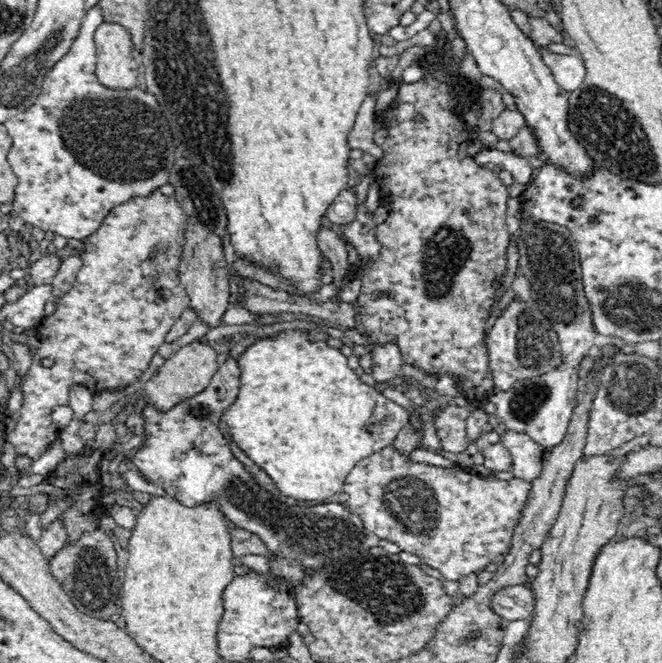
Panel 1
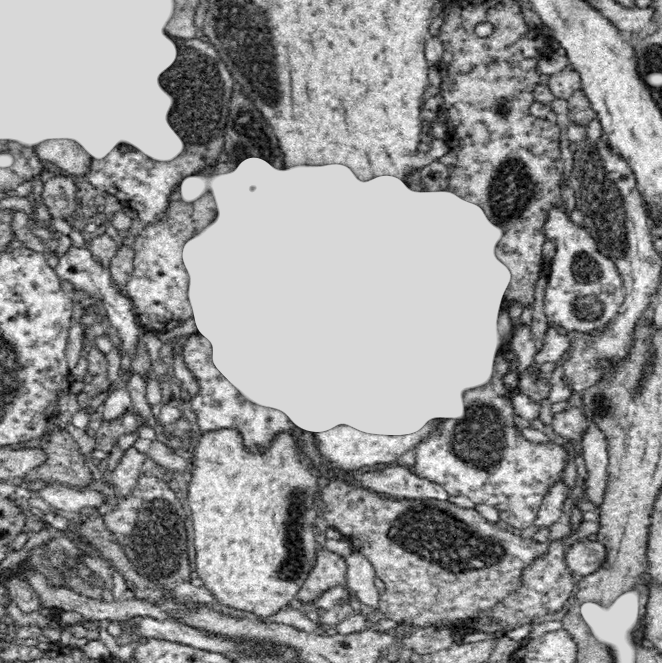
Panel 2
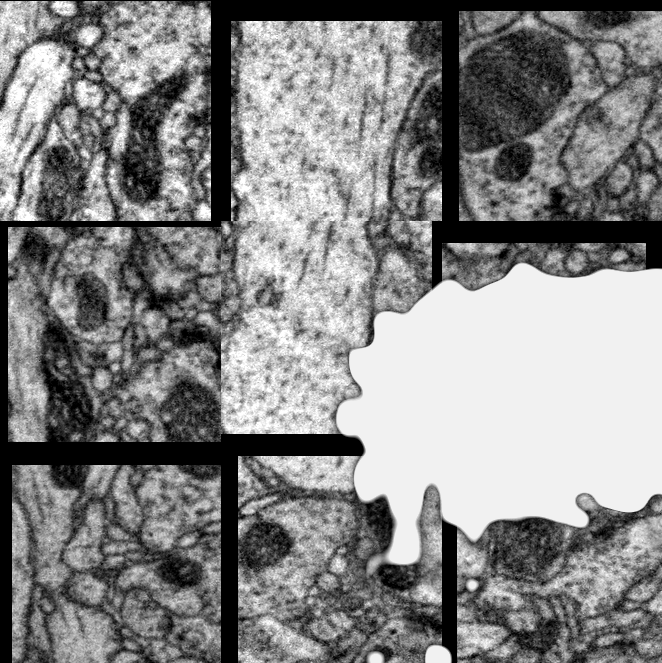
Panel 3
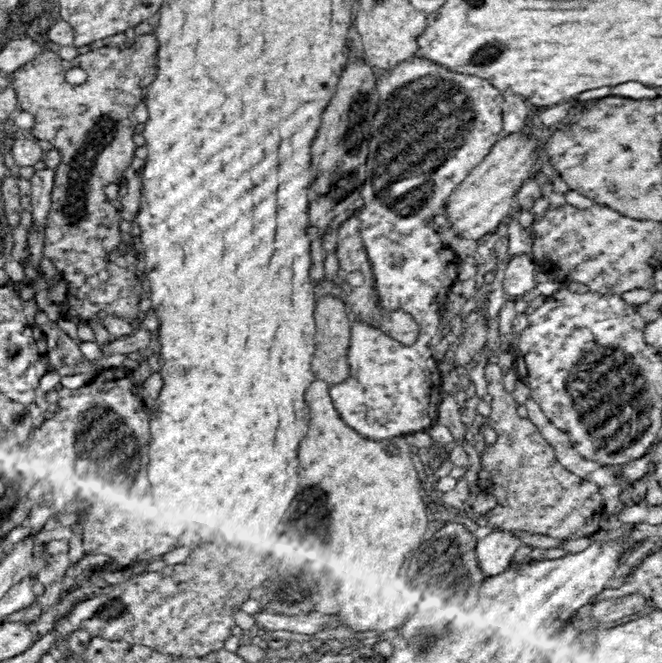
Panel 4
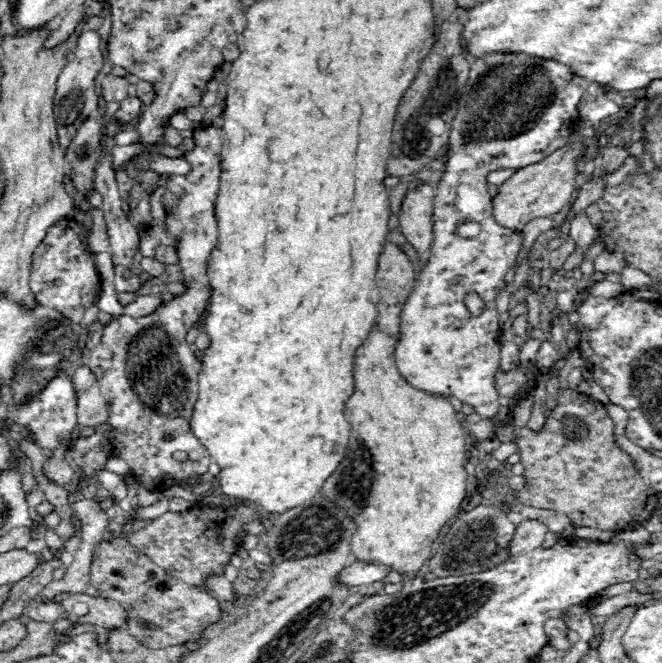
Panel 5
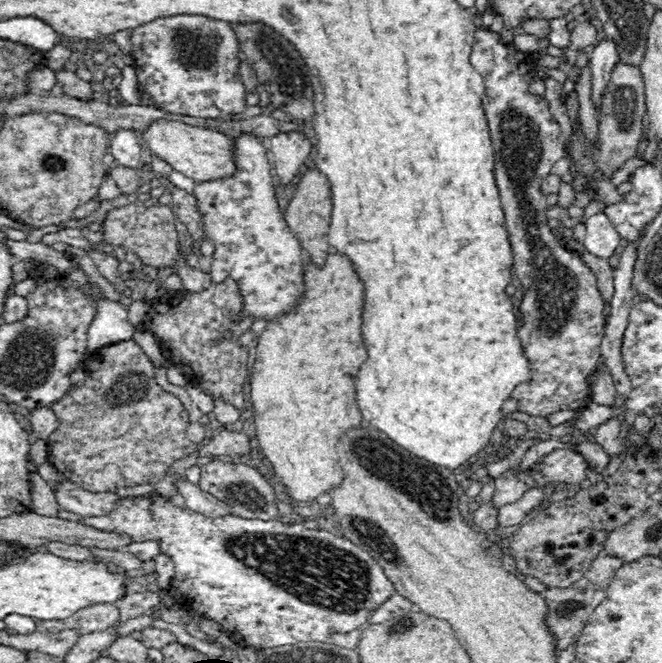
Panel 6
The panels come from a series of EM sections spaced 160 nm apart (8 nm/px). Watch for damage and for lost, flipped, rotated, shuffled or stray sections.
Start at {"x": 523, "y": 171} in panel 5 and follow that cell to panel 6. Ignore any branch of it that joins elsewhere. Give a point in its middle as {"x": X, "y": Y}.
{"x": 203, "y": 156}

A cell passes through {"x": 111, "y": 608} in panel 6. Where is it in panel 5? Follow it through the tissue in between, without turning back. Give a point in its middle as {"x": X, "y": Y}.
{"x": 611, "y": 654}

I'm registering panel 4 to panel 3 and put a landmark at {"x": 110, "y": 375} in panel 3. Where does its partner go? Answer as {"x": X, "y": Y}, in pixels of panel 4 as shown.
{"x": 35, "y": 428}

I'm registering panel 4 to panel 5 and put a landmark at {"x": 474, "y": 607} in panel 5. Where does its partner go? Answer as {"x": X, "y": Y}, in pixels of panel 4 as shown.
{"x": 457, "y": 639}

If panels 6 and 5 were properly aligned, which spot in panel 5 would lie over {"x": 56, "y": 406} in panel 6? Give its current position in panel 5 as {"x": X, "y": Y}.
{"x": 648, "y": 457}

